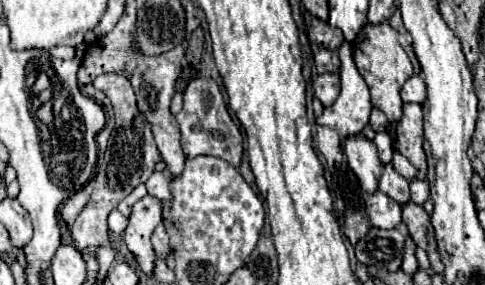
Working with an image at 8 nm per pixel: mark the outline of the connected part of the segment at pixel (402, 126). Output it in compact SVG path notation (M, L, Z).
M404 103L404 115L396 127L396 139L394 139L394 149L400 151L416 169L418 175L416 179L426 179L426 153L422 149L424 143L424 115L422 115L422 107L416 103Z

